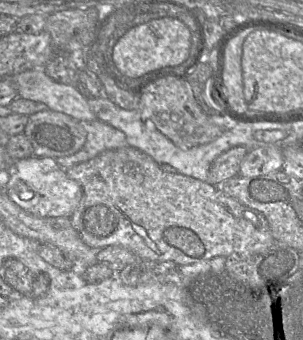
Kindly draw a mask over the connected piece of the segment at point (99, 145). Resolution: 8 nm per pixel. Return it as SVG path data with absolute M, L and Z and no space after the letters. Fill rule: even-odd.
M100 120L80 122L86 131L86 143L78 152L72 155L55 158L58 165L64 169L86 162L104 151L129 146L125 134L109 124Z

